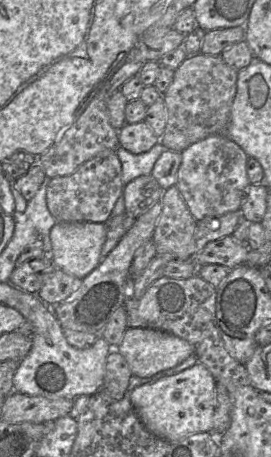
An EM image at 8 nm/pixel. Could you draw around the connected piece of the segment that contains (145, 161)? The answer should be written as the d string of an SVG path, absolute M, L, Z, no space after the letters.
M161 142L142 154L132 154L123 147L118 147L116 151L122 164L123 187L142 175L151 174L155 163L165 150L167 149Z

